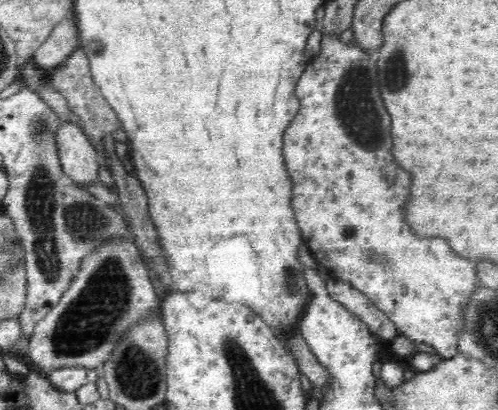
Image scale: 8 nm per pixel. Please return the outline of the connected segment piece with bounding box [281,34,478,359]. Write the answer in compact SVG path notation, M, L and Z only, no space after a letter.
M326 34L322 35L322 43L320 53L314 56L309 64L304 68L304 73L301 74L301 78L297 81L296 84L296 98L300 101L300 110L298 110L295 117L293 117L292 122L288 124L288 128L284 130L284 136L282 137L282 156L284 156L285 162L285 170L288 171L289 180L291 182L291 200L292 204L289 206L294 206L294 218L296 219L296 224L298 230L301 231L301 236L303 238L303 242L309 248L309 251L312 253L312 256L317 260L317 262L324 266L328 271L330 277L339 282L344 282L350 284L350 287L356 288L357 291L362 292L366 295L376 307L378 307L388 318L396 325L396 330L398 335L405 336L405 338L412 339L412 342L416 343L424 343L426 347L430 348L430 351L438 354L442 359L454 358L454 355L457 353L456 350L456 342L455 338L457 337L456 332L454 332L454 326L456 324L460 324L458 326L458 331L461 326L461 310L465 307L465 302L467 301L467 297L469 294L472 294L474 290L476 290L476 284L478 284L478 276L476 276L476 264L474 262L470 262L468 258L462 258L462 256L456 256L454 252L452 252L452 248L448 246L448 242L444 240L444 238L418 238L414 232L412 232L412 228L410 228L410 223L406 224L406 211L400 210L404 204L406 204L406 200L408 200L408 192L410 192L410 174L406 172L406 170L402 170L396 162L394 162L394 158L392 158L392 154L390 154L390 148L392 148L392 136L390 136L390 114L386 112L386 108L384 108L384 104L382 104L382 98L380 98L380 92L378 92L378 72L376 72L376 55L370 54L364 48L356 48L356 46L352 46L352 44L344 44L344 42L340 42L338 38L336 38L336 34Z

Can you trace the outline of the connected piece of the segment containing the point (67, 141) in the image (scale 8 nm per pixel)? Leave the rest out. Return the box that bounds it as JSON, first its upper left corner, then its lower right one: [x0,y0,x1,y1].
[54,121,99,189]

